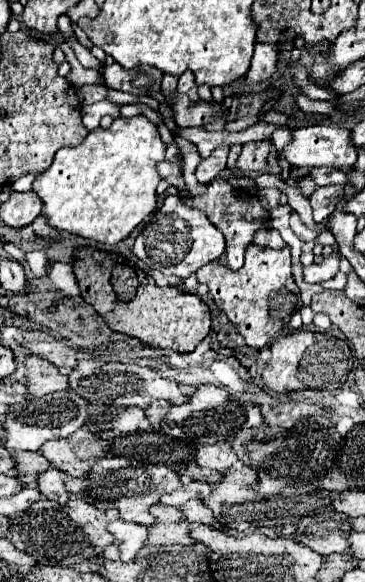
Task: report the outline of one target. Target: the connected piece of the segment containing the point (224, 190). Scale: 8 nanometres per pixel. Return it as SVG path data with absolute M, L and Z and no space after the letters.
M167 160L157 164L159 174L163 180L167 180L171 186L181 191L181 198L189 208L197 208L201 212L207 214L207 218L211 220L213 226L217 226L221 230L221 234L227 240L227 266L231 270L239 270L243 266L243 256L245 256L245 248L249 244L253 244L253 236L255 232L263 230L267 226L269 220L269 212L259 204L259 198L251 192L233 188L227 180L225 182L211 182L209 188L203 194L189 194L184 179L182 178L182 169Z

